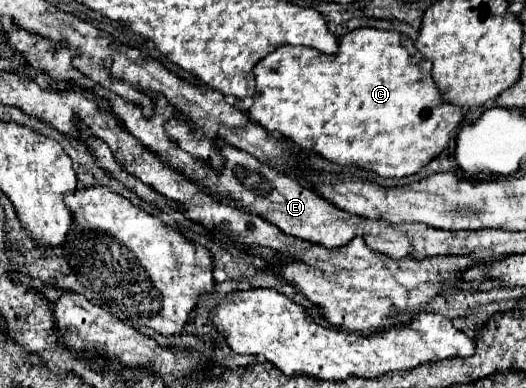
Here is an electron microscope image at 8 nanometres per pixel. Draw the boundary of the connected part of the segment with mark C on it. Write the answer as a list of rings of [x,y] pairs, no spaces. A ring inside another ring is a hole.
[[[354,29],[340,37],[336,55],[284,45],[254,65],[256,93],[248,115],[252,121],[266,125],[268,131],[280,131],[302,149],[320,153],[332,163],[354,165],[380,177],[400,179],[418,173],[432,161],[448,145],[452,131],[462,121],[460,107],[442,101],[430,69],[432,63],[418,53],[412,39],[398,31]]]

